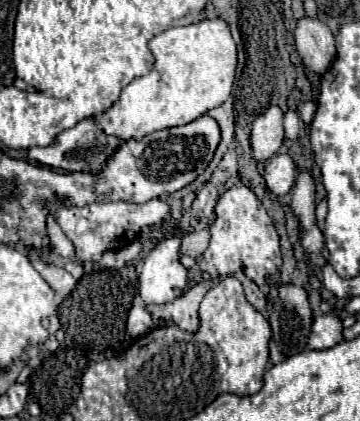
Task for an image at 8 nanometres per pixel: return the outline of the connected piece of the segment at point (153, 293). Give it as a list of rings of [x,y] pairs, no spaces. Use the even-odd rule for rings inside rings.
[[[177,227],[175,233],[157,243],[143,261],[139,273],[139,293],[145,303],[165,303],[183,293],[187,287],[187,269],[181,265],[179,249],[185,229]]]

